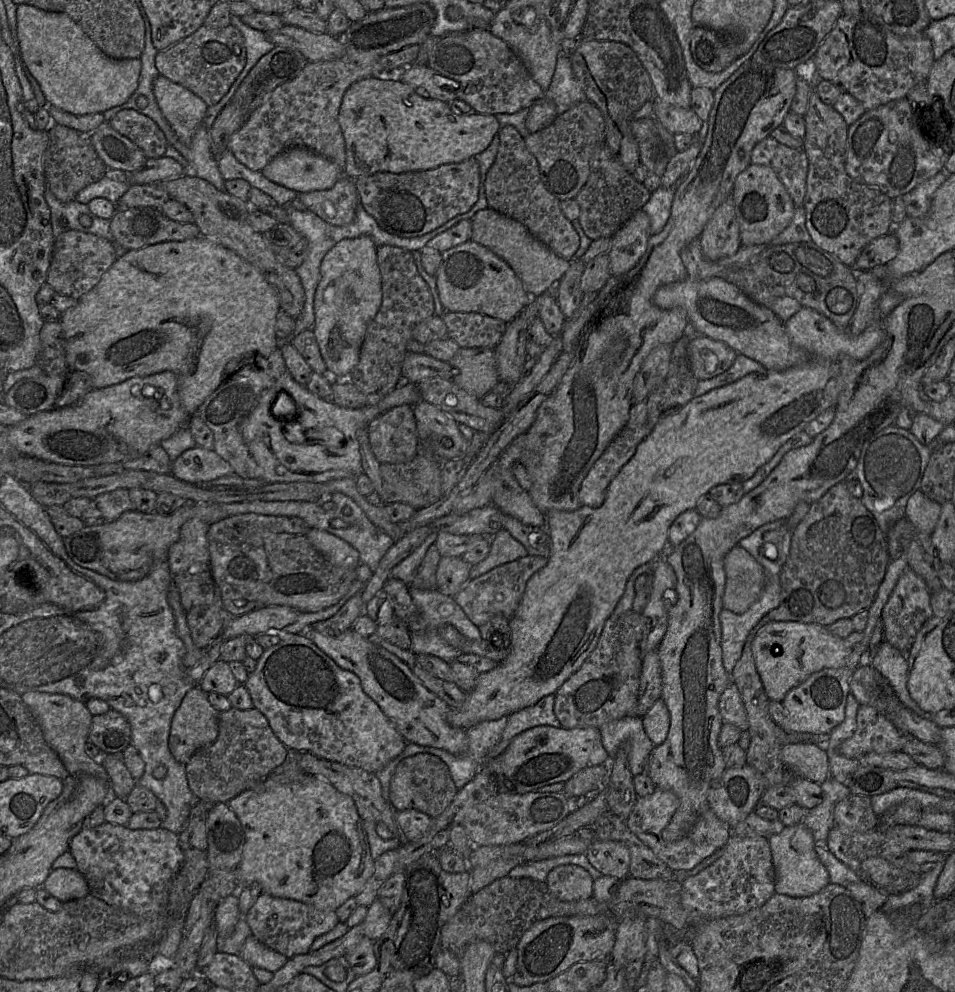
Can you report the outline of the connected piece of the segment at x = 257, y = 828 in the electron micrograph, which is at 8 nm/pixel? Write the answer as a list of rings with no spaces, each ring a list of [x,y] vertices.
[[[305,775],[299,781],[279,786],[254,787],[228,802],[244,831],[244,850],[238,867],[242,885],[259,884],[262,892],[278,898],[287,898],[321,910],[336,911],[345,901],[355,897],[364,888],[374,871],[363,820],[353,799],[339,792],[330,783],[314,775]]]

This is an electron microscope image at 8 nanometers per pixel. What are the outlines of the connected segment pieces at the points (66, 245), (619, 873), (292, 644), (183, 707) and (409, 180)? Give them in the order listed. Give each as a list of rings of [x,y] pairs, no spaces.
[[[67,230],[54,241],[46,282],[56,293],[78,300],[99,282],[117,258],[113,244],[107,239],[78,230]]]
[[[596,839],[585,854],[590,864],[601,874],[619,879],[630,877],[631,856],[628,847],[623,843]]]
[[[305,633],[283,636],[279,644],[264,650],[261,657],[257,660],[255,671],[249,675],[245,687],[252,698],[254,707],[266,717],[275,736],[290,750],[306,751],[328,761],[375,773],[398,756],[407,744],[406,740],[398,732],[395,725],[384,715],[380,707],[364,693],[360,679],[353,672],[340,668]]]
[[[199,686],[186,693],[172,718],[168,741],[178,762],[186,765],[199,749],[216,740],[219,715]]]
[[[476,157],[425,171],[379,172],[355,180],[365,211],[390,234],[402,238],[423,236],[452,218],[468,212],[479,196],[480,172]]]

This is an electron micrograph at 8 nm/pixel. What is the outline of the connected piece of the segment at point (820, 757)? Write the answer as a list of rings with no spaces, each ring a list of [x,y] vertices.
[[[815,742],[787,743],[780,751],[780,760],[796,777],[803,777],[818,784],[829,776],[827,754]]]

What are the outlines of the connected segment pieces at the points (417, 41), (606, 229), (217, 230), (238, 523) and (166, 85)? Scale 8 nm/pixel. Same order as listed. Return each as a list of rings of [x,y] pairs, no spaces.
[[[415,3],[398,8],[383,8],[350,23],[341,37],[345,45],[344,56],[331,61],[308,62],[295,78],[277,86],[230,136],[227,150],[252,171],[261,171],[275,156],[291,147],[309,149],[344,169],[346,147],[338,114],[346,90],[356,81],[370,77],[399,80],[398,73],[414,64],[420,45],[431,35],[435,20],[436,13],[429,4]]]
[[[604,143],[595,147],[589,178],[575,197],[580,207],[578,221],[591,240],[611,238],[636,211],[643,208],[650,196],[651,192],[626,170]]]
[[[187,173],[178,179],[150,184],[160,184],[168,192],[171,199],[185,205],[192,212],[194,223],[202,236],[230,249],[254,265],[275,289],[281,311],[294,319],[300,315],[305,302],[305,292],[300,278],[294,269],[286,267],[277,259],[263,234],[256,232],[251,227],[248,222],[250,212],[248,202],[232,196],[225,190],[218,190],[211,183],[193,173]]]
[[[256,513],[227,516],[208,528],[210,564],[215,583],[220,589],[223,607],[229,617],[238,617],[259,606],[259,599],[270,579],[265,549],[252,541],[250,529],[265,528],[275,533],[306,535],[311,529],[296,516],[274,516]]]
[[[159,75],[154,80],[153,92],[163,116],[169,122],[178,138],[183,143],[189,144],[195,131],[203,124],[208,105],[192,91],[163,75]]]

